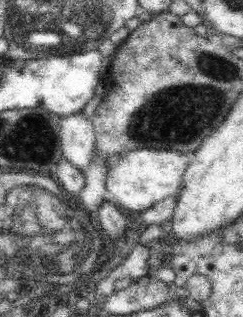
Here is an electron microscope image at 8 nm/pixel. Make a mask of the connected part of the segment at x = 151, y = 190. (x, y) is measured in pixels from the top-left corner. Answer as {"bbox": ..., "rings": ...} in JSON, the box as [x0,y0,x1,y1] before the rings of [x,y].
{"bbox":[106,149,191,212],"rings":[[[134,149],[124,154],[118,165],[110,170],[106,179],[108,196],[124,209],[144,212],[155,203],[178,194],[182,187],[182,177],[190,165],[191,155],[175,150]]]}

